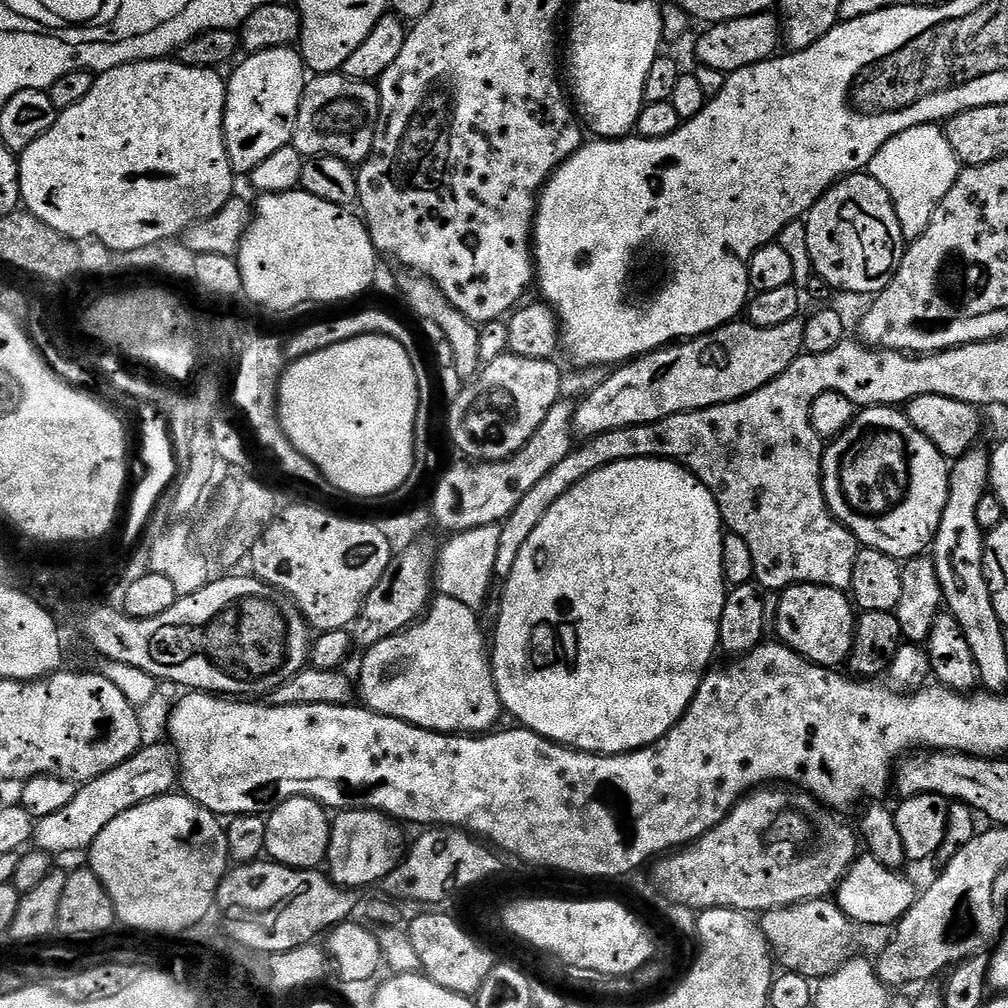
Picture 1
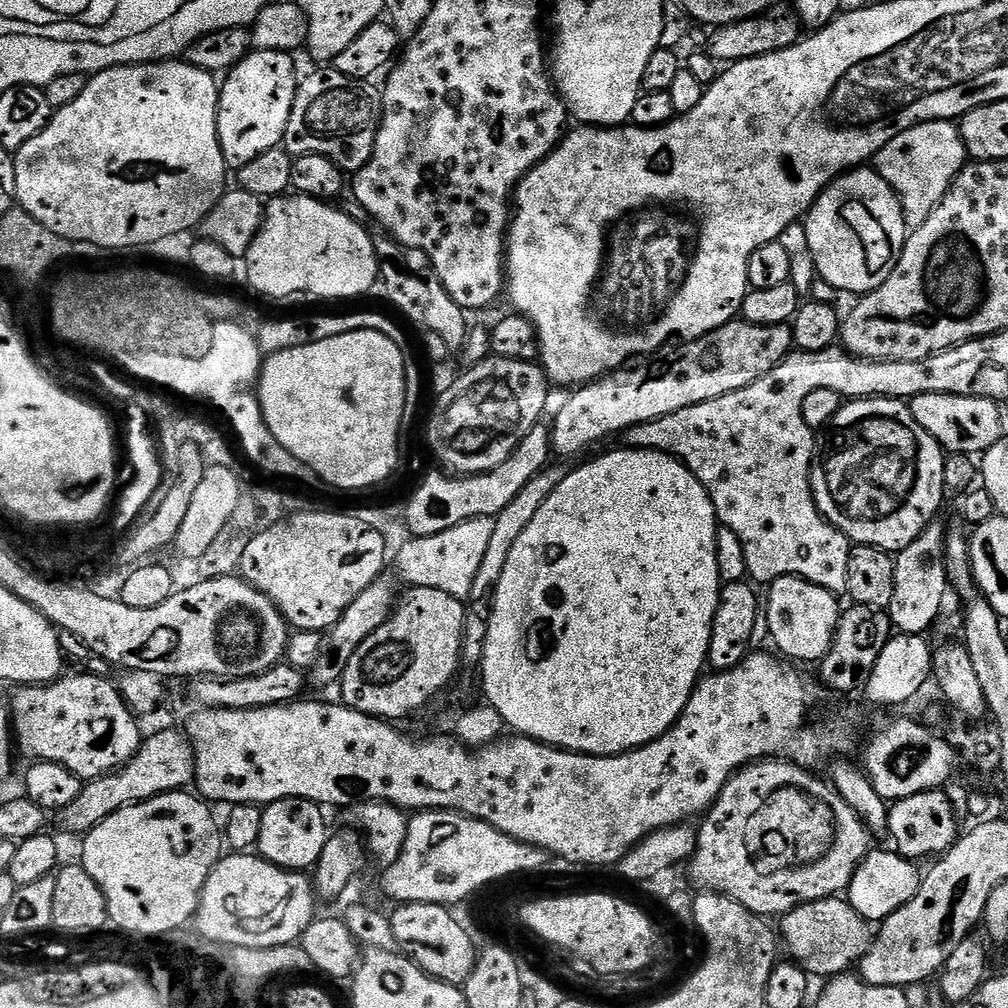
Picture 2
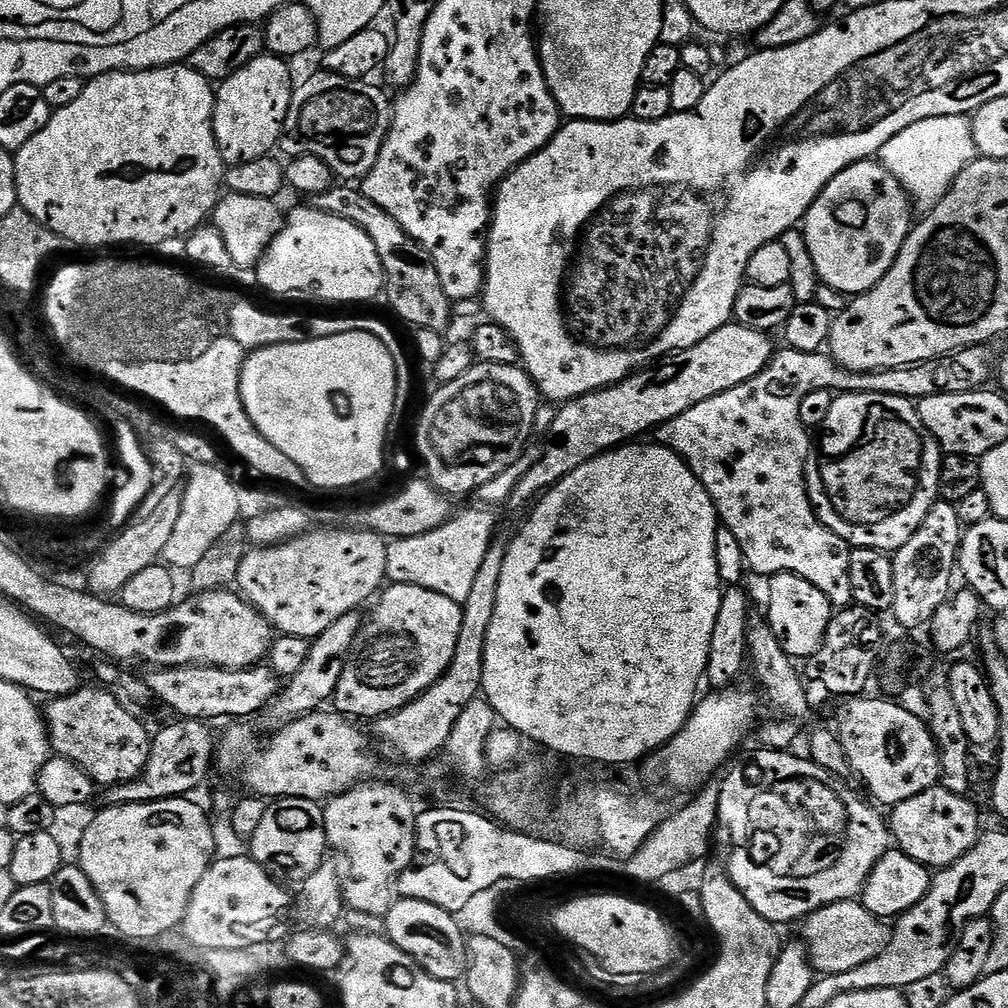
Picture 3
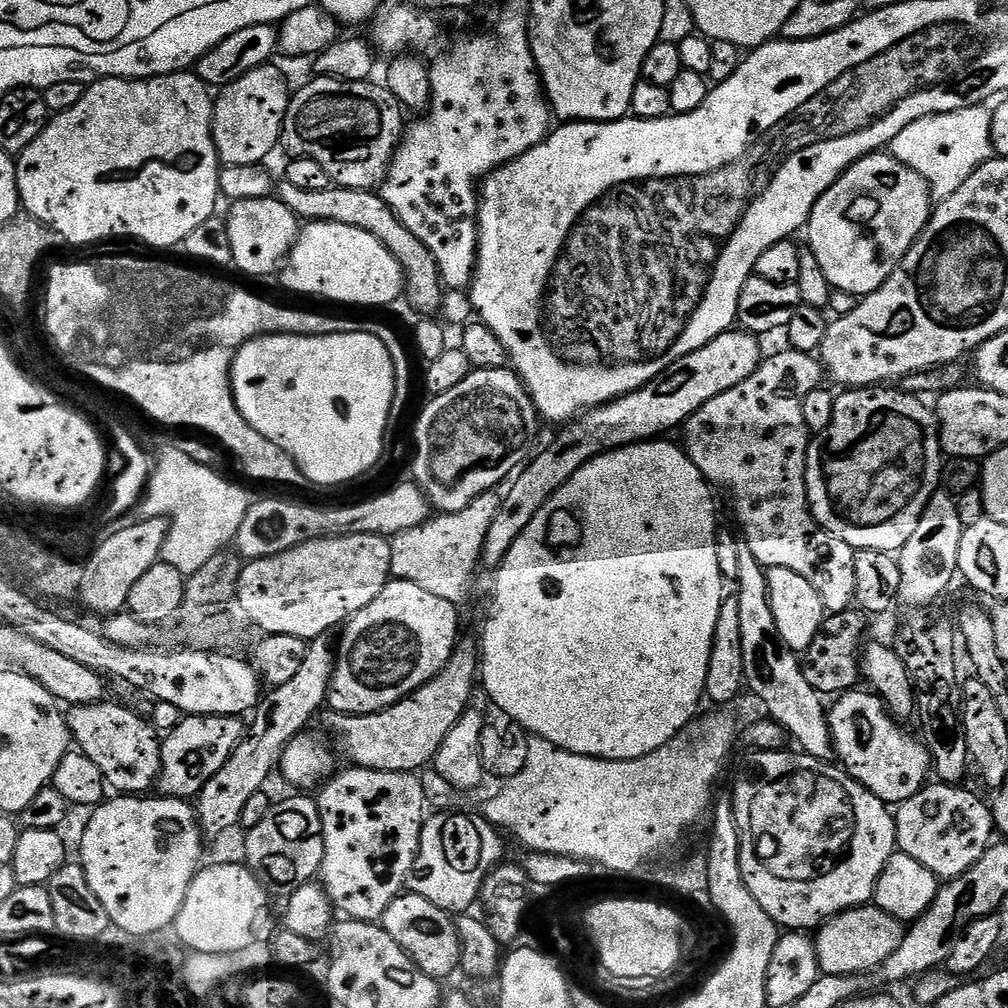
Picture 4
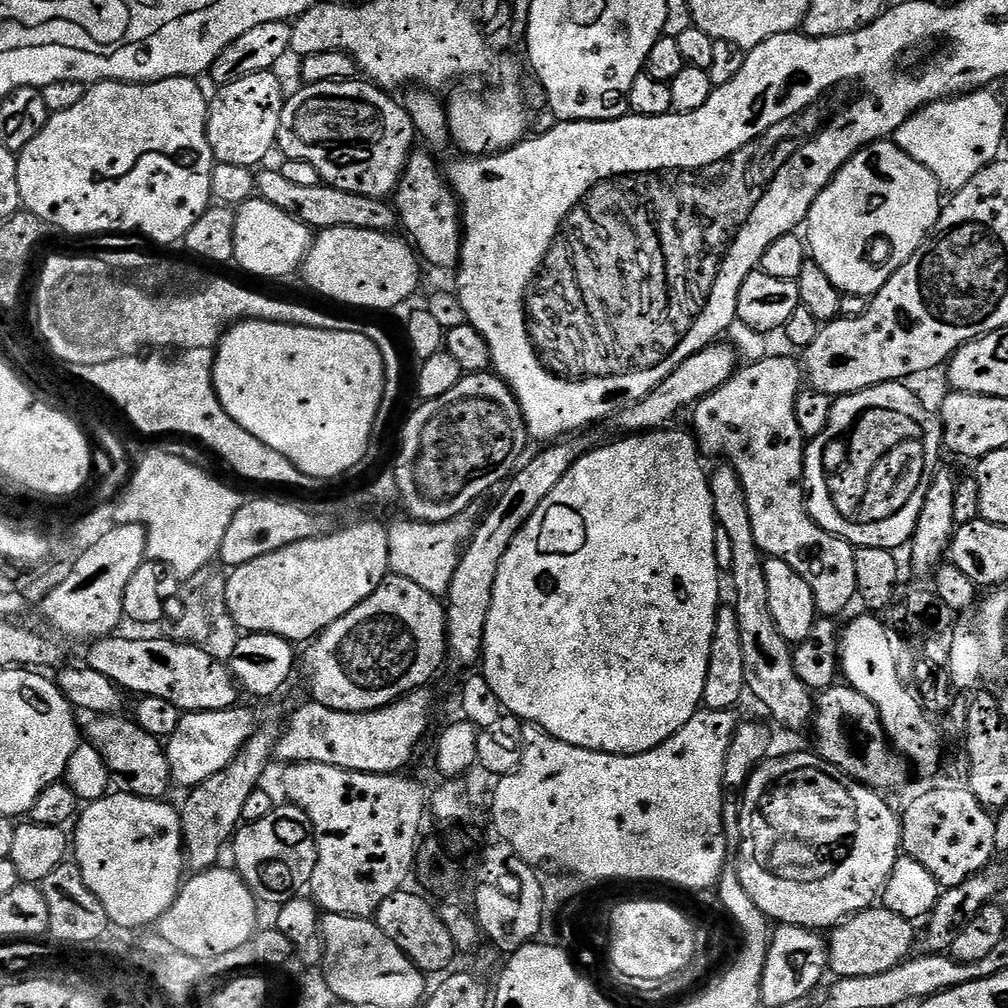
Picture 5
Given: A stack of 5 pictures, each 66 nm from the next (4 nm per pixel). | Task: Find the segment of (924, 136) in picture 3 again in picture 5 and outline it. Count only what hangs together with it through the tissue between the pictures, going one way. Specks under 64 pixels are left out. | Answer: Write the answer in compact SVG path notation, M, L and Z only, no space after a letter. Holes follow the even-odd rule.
M977 90L921 108L894 133L894 142L922 162L945 193L957 192L987 164L996 163L1004 144L1004 108L992 90Z

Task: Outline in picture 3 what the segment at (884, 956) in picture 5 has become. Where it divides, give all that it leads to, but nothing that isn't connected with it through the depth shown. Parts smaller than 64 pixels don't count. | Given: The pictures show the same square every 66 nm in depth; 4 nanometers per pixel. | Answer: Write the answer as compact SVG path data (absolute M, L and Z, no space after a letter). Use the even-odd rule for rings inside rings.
M859 899L822 906L804 917L799 928L799 939L803 948L808 951L808 961L820 976L846 974L846 970L854 970L854 966L870 962L870 958L882 954L890 935L889 925L883 919L870 914L870 910L866 910Z

